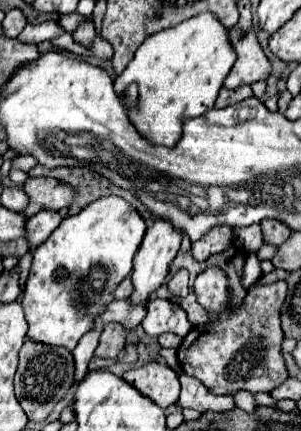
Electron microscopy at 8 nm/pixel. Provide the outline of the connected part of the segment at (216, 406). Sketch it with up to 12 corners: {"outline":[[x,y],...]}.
{"outline":[[179,374],[179,405],[199,413],[235,409],[233,397],[211,395],[197,379]]}

